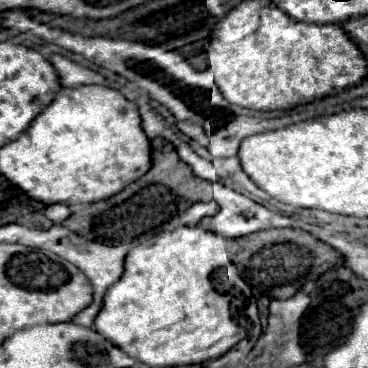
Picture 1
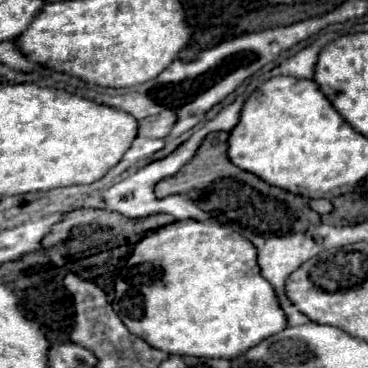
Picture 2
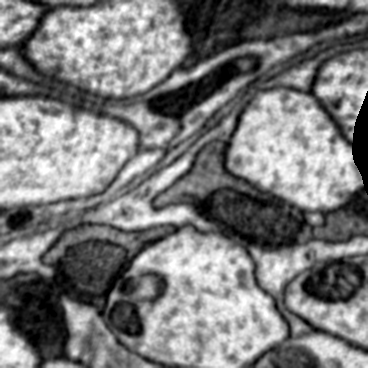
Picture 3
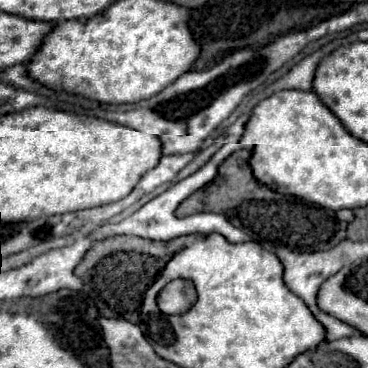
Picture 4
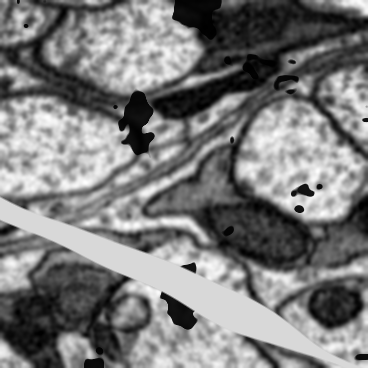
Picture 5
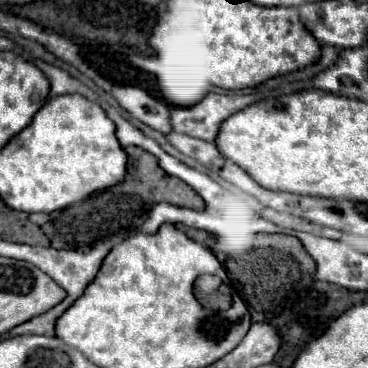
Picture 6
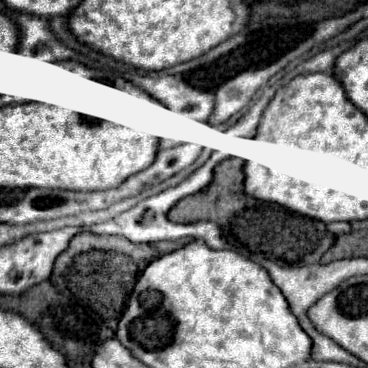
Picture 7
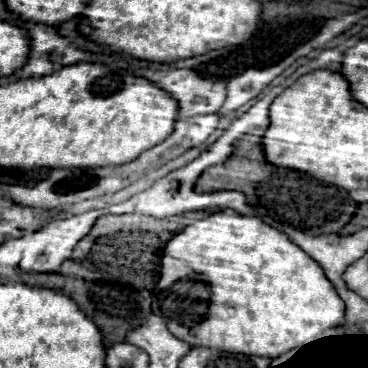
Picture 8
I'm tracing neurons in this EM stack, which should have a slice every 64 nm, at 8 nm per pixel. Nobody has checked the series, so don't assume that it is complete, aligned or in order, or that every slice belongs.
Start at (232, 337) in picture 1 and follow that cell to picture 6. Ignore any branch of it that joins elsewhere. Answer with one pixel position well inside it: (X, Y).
(138, 316)

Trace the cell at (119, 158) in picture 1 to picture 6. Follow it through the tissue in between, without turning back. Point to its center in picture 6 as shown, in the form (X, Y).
(68, 153)

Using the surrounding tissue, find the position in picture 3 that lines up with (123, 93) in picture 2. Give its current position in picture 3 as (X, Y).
(118, 108)

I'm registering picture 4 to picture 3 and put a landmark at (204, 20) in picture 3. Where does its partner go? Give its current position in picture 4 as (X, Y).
(198, 31)

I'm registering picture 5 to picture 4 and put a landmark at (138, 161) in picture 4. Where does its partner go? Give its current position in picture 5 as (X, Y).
(109, 157)

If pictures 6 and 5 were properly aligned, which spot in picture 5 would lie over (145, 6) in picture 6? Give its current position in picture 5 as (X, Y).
(226, 19)

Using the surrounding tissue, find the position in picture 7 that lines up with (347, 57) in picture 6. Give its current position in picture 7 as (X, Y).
(29, 29)

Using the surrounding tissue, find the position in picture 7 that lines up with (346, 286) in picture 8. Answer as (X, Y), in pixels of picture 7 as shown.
(323, 325)

